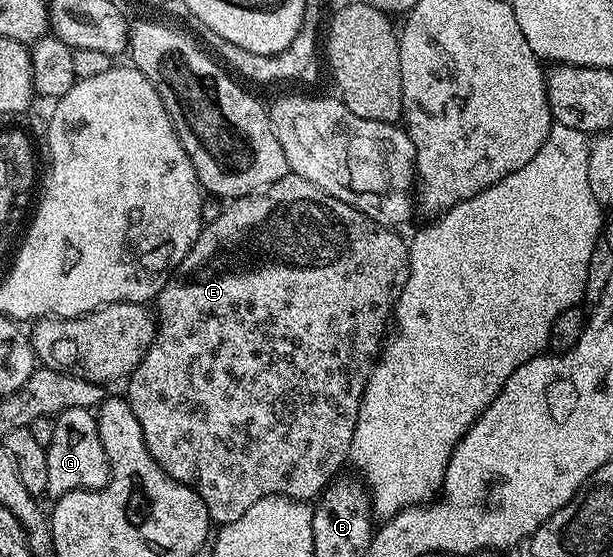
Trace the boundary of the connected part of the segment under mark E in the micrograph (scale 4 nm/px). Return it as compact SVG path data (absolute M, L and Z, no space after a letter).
M290 172L275 180L275 184L232 199L222 209L218 219L202 229L191 252L187 252L176 270L168 275L165 286L155 299L157 332L144 360L127 379L127 401L131 412L135 412L135 420L139 420L139 428L143 428L143 440L151 456L155 456L155 460L171 477L190 486L200 496L203 504L207 504L209 517L214 523L239 520L239 516L243 516L251 504L272 494L298 500L316 499L342 473L341 465L350 461L349 449L359 404L387 338L385 321L390 321L397 297L403 292L403 284L407 284L409 275L407 242L397 233L396 229L388 226L378 226L362 210L356 210L351 204L330 196L315 184Z

